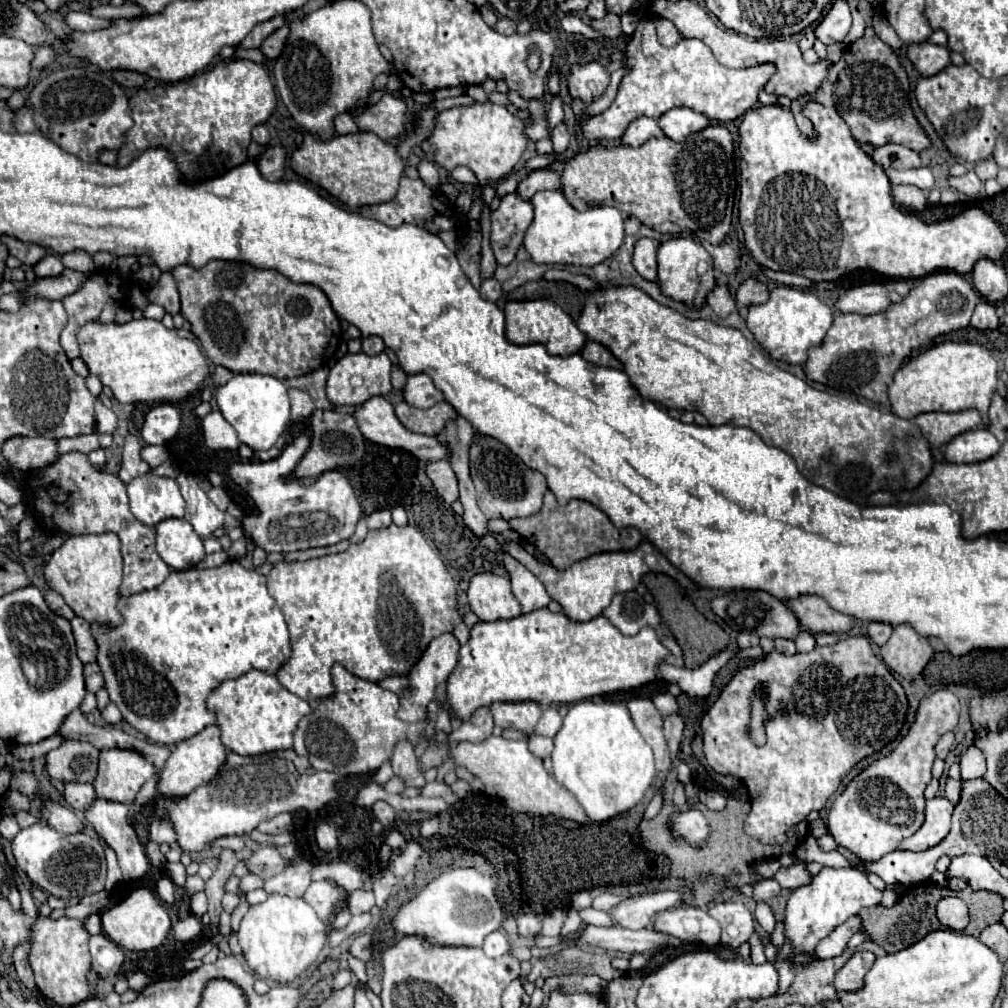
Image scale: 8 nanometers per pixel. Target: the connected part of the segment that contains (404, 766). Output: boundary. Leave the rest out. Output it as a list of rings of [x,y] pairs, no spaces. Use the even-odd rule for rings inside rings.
[[[407,740],[397,742],[397,746],[393,750],[391,766],[393,766],[395,776],[401,778],[405,782],[405,786],[415,786],[415,788],[425,786],[425,778],[419,772],[419,766],[417,766],[415,746],[411,742],[407,742]]]

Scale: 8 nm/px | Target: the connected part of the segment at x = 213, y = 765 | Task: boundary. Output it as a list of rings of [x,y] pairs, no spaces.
[[[211,724],[207,728],[203,728],[199,734],[195,734],[189,740],[183,740],[177,744],[177,748],[171,752],[171,756],[165,762],[161,780],[157,784],[159,794],[171,794],[171,796],[179,796],[179,794],[191,794],[197,786],[205,786],[207,782],[211,782],[219,768],[225,764],[229,748],[221,744],[219,738],[221,730],[217,724]]]

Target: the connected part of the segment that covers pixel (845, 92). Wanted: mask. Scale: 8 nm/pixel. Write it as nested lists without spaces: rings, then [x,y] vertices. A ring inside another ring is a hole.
[[[867,26],[865,36],[847,46],[845,54],[837,64],[833,64],[829,76],[823,80],[823,86],[807,98],[797,98],[791,104],[795,116],[801,114],[807,102],[819,102],[823,106],[833,106],[841,118],[849,124],[851,134],[857,142],[869,142],[873,146],[891,142],[903,144],[911,150],[923,152],[929,148],[931,140],[915,118],[915,112],[909,104],[909,78],[907,72],[891,46],[887,46],[871,26]]]

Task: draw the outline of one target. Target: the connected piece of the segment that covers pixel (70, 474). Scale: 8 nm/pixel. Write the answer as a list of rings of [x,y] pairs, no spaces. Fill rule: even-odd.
[[[67,454],[43,470],[43,476],[27,474],[29,508],[45,528],[57,528],[59,532],[73,534],[103,534],[115,532],[121,538],[123,552],[123,582],[119,588],[121,596],[151,590],[159,586],[171,568],[159,558],[155,550],[155,528],[141,524],[129,510],[125,484],[103,470],[95,470],[85,454]]]

